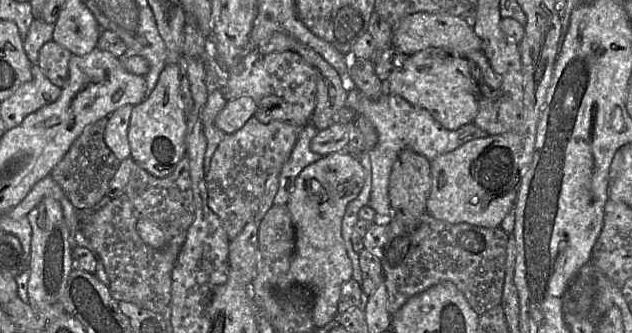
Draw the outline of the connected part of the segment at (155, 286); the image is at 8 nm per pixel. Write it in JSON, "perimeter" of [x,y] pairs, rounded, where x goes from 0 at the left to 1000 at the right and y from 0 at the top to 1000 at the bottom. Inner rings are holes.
{"perimeter":[[[296,465],[261,535],[245,532],[212,492],[195,580],[149,634],[125,685],[163,787],[179,898],[258,940],[269,913],[272,814],[293,727],[296,691],[307,664],[307,646],[301,486]],[[222,658],[241,661],[256,691],[261,727],[255,745],[241,745],[225,724],[215,694],[215,673]]]}

